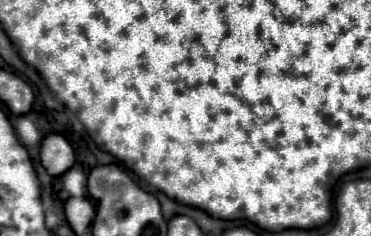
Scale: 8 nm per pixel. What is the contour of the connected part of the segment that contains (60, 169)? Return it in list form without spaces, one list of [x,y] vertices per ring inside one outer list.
[[[48,134],[40,148],[40,160],[50,176],[62,176],[74,166],[74,152],[64,136]]]

